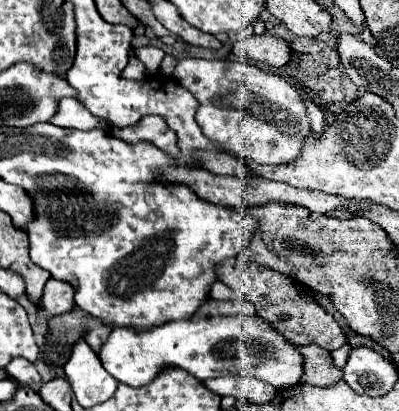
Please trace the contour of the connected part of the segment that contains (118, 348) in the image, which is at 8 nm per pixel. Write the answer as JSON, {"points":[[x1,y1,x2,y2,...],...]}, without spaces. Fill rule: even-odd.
{"points":[[193,317,187,321,171,321,151,331,129,331,129,329,113,329,105,345,99,349,99,359,103,367,121,383,131,387,147,385,161,369,165,367,181,367,195,375,199,381,221,377,221,375,247,375,259,381,265,381,277,389,295,387,303,377,303,355,299,353,299,345,291,343,285,335,275,331,269,323,255,317]]}

